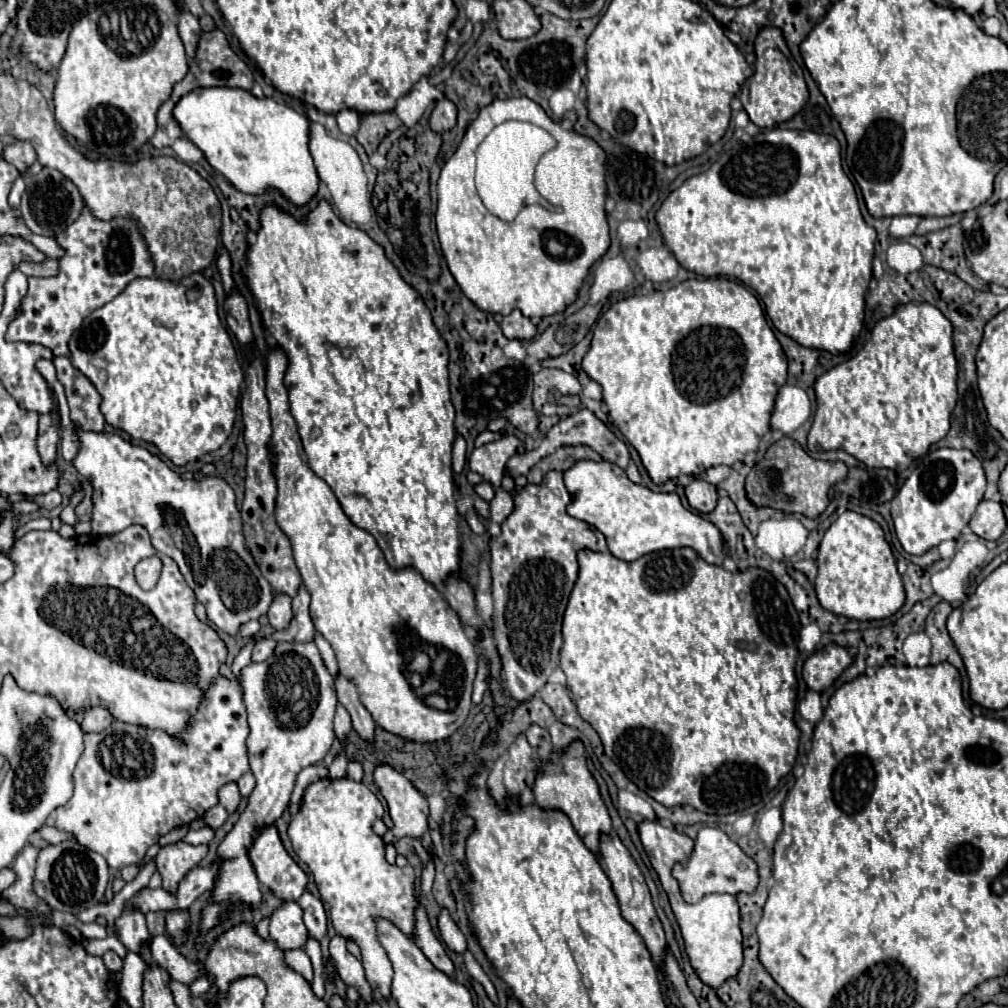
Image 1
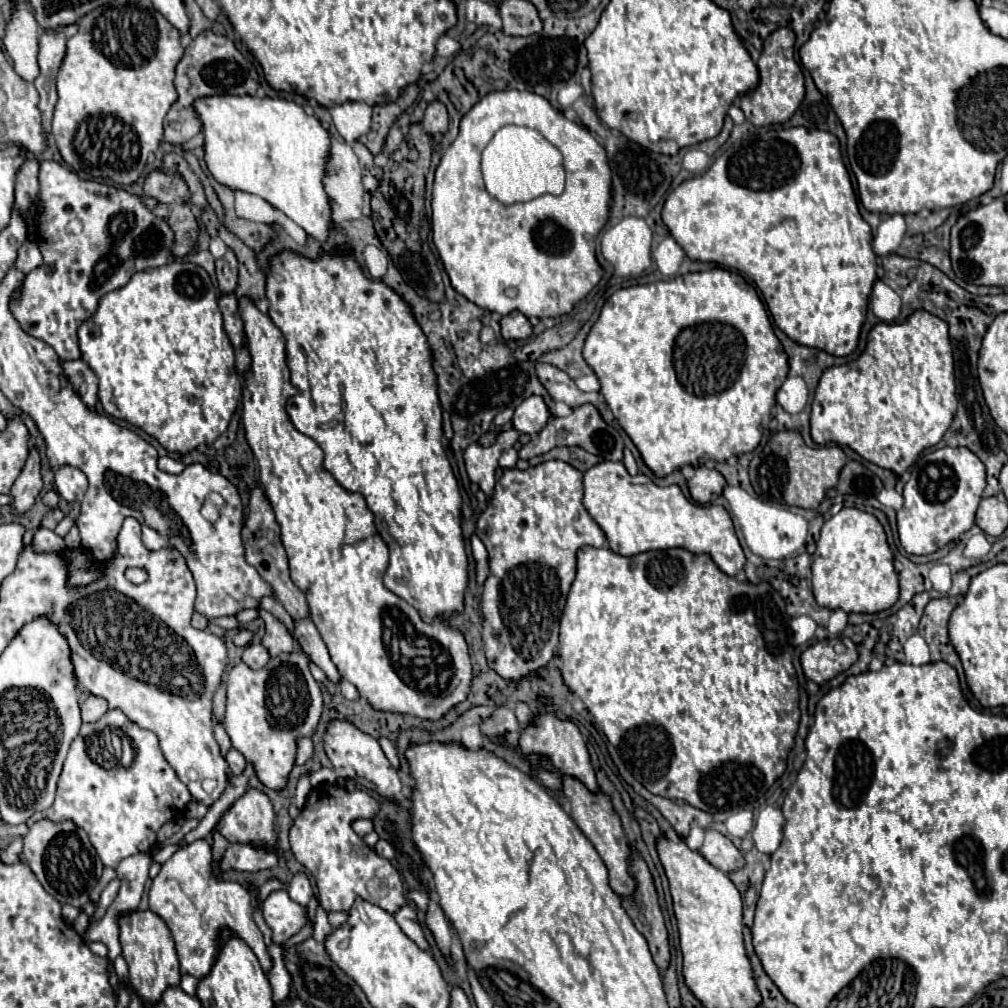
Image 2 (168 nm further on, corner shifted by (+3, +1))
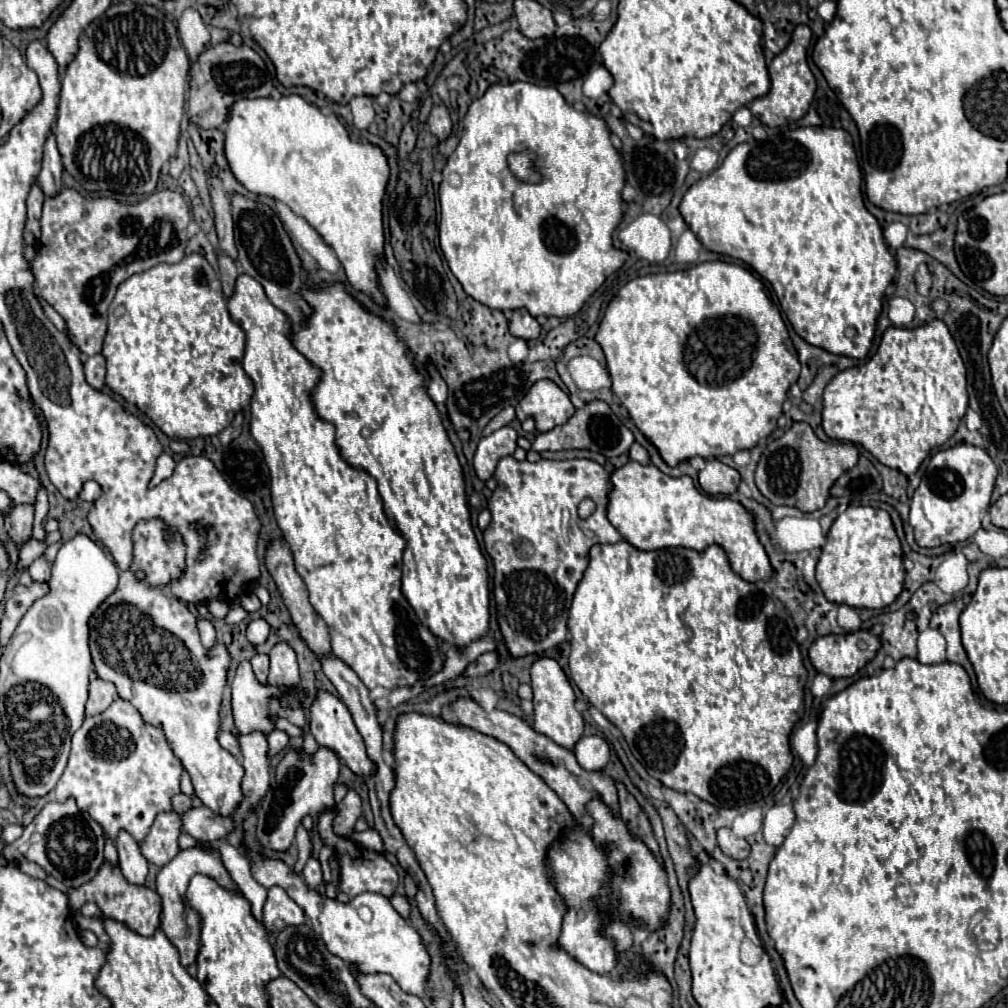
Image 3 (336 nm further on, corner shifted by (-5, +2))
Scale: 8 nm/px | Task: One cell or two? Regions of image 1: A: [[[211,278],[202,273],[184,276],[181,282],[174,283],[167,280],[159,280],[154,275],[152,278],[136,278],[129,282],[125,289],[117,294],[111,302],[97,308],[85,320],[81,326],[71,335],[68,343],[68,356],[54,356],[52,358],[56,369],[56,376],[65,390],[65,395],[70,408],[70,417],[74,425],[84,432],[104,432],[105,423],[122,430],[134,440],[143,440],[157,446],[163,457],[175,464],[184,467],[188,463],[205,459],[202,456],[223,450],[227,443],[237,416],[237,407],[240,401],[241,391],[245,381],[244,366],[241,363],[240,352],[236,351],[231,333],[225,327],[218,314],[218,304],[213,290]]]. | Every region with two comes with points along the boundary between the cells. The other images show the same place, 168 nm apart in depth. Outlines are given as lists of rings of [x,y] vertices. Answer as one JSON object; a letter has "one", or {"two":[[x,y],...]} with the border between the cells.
{"A":{"two":[[68,356],[70,363],[90,381],[100,395],[99,408],[105,422]]}}

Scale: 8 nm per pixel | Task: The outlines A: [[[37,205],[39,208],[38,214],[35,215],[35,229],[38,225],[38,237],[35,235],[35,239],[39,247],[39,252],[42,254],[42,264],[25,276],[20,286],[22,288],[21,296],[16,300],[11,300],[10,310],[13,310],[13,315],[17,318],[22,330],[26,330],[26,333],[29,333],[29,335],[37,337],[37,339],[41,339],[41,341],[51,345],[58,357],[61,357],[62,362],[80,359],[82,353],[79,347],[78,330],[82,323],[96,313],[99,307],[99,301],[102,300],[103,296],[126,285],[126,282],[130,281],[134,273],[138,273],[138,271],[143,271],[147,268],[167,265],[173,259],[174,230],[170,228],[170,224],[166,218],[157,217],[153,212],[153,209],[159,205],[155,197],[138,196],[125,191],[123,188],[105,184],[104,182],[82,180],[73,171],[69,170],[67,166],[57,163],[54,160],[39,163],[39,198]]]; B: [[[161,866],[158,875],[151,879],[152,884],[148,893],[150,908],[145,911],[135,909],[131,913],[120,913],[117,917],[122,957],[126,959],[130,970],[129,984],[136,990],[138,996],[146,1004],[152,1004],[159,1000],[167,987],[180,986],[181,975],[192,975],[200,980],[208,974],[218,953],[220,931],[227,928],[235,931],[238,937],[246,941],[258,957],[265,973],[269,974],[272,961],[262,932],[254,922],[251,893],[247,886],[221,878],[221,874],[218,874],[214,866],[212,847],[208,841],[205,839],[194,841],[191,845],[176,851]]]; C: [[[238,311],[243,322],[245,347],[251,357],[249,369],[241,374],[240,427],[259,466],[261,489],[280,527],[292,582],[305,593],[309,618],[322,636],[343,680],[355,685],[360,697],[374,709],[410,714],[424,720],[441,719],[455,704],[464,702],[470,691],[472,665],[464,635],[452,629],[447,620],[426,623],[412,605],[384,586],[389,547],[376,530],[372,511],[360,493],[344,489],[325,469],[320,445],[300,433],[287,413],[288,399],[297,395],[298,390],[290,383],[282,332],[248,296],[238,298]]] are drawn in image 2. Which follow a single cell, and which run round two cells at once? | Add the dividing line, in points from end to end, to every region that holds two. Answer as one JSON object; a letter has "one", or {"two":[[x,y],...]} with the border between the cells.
{"A":"one","B":{"two":[[149,909],[165,922],[173,941],[181,974]]},"C":"one"}

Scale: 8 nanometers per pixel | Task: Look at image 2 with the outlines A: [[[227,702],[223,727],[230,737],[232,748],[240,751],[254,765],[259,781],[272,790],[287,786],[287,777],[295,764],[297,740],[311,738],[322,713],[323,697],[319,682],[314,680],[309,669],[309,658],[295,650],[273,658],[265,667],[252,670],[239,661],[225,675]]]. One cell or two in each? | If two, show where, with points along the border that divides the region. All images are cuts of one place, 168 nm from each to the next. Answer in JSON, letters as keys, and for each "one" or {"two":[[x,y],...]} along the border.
{"A":"one"}

